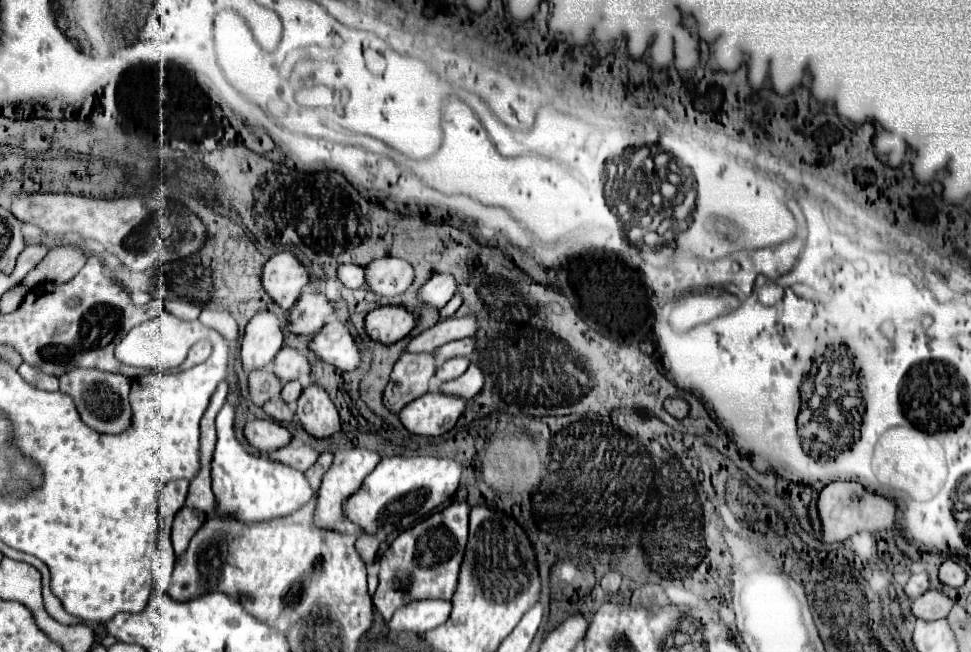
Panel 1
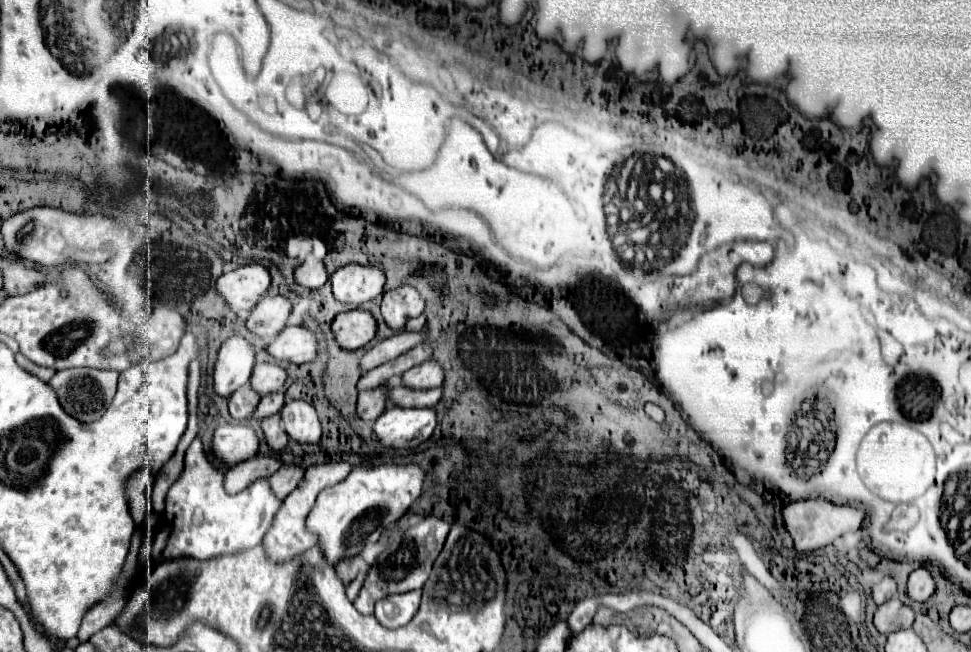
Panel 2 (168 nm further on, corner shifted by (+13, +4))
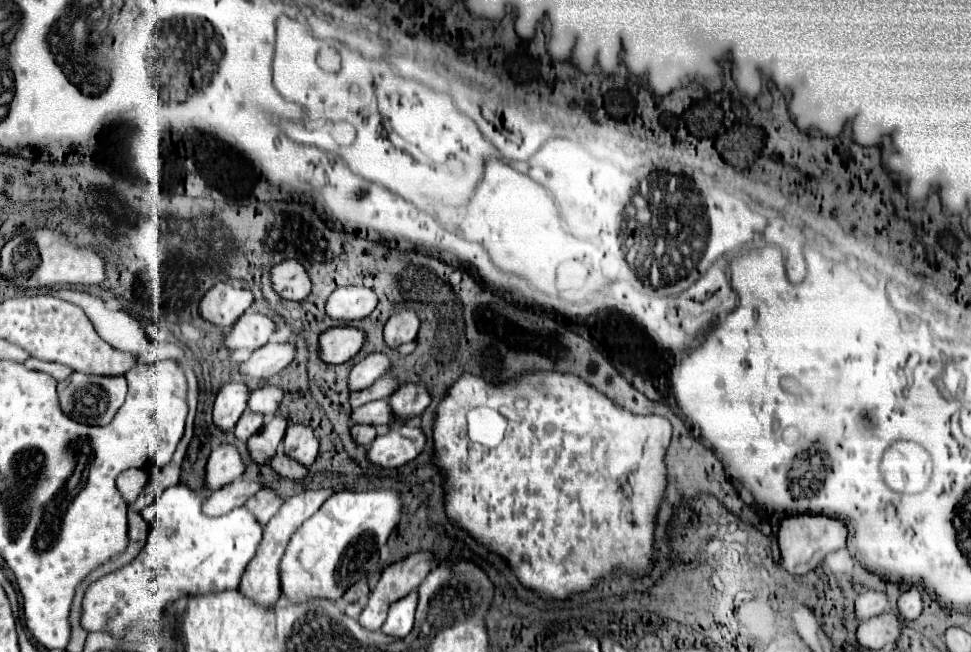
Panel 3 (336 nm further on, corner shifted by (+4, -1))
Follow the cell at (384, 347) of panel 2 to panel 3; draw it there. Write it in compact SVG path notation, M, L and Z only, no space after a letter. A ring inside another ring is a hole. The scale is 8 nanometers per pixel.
M372 353L366 359L358 361L348 375L348 385L352 391L360 391L370 387L378 377L382 377L386 373L386 369L390 367L390 359L384 353Z

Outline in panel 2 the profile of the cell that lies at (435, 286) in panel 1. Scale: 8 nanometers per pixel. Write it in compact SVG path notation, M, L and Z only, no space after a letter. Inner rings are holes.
M409 284L385 292L381 304L383 318L393 330L403 330L405 322L409 318L419 316L423 310L425 310L425 300L421 300L417 288L409 288Z

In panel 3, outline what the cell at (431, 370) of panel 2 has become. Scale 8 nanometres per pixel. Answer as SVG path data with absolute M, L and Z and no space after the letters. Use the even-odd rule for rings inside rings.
M422 383L402 385L388 399L390 399L390 409L394 417L398 417L400 421L418 417L430 405L428 389Z

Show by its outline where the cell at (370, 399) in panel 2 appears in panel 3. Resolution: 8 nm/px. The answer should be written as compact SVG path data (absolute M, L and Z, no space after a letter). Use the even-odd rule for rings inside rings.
M354 425L352 427L352 439L356 445L368 447L376 437L376 429L372 425Z

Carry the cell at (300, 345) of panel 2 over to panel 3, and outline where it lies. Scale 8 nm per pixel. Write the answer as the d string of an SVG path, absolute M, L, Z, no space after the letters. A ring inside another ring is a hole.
M266 343L256 349L250 359L236 367L236 373L252 379L268 379L280 373L294 357L294 347L290 343Z

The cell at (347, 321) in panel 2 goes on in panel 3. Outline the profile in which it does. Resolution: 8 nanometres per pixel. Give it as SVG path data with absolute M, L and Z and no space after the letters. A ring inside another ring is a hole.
M334 327L318 337L318 353L324 363L338 365L352 359L364 345L364 333L352 327Z

